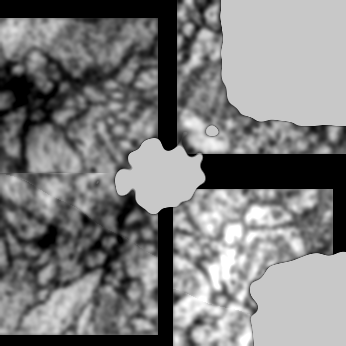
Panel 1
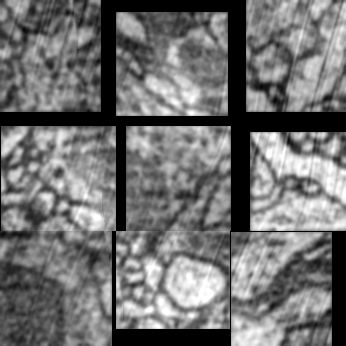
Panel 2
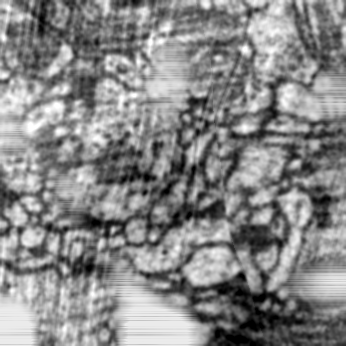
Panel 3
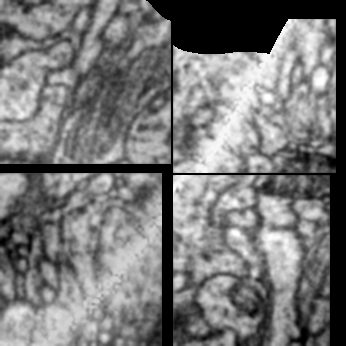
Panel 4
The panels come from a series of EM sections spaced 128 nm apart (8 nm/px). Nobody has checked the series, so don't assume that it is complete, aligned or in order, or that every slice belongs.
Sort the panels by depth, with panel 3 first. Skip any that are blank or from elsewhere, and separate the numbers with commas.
3, 1, 2, 4

